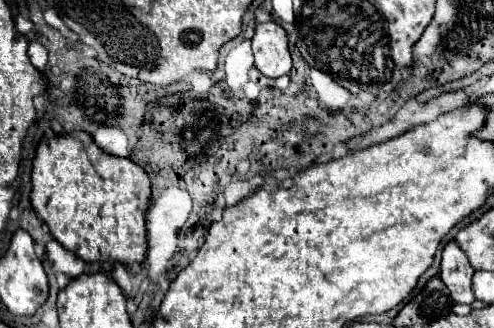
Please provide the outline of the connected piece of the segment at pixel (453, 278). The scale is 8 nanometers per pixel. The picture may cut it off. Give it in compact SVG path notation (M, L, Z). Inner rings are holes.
M450 240L444 246L442 252L442 264L440 264L440 278L450 290L450 296L458 304L472 304L474 294L472 294L472 274L474 268L468 262L468 256L464 250L458 246L456 240Z

